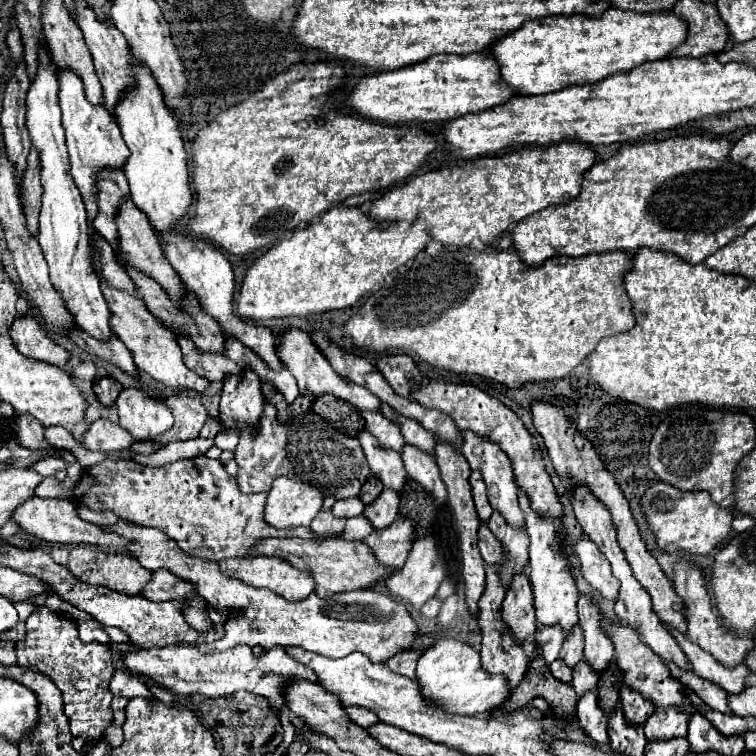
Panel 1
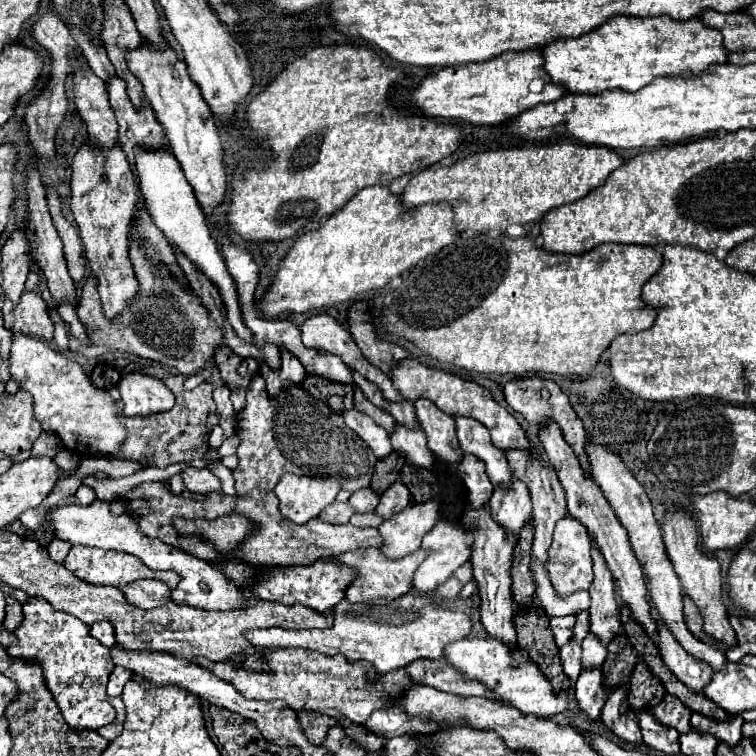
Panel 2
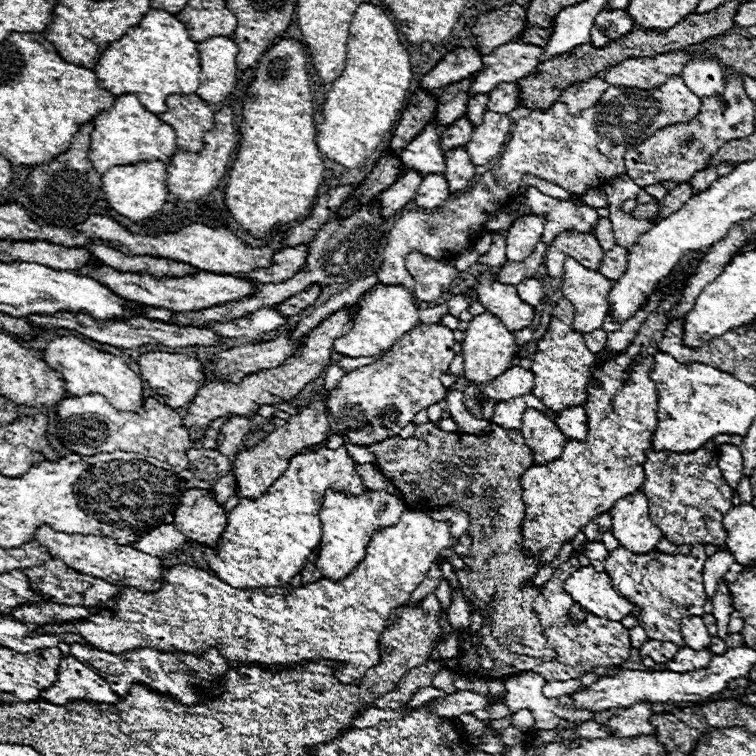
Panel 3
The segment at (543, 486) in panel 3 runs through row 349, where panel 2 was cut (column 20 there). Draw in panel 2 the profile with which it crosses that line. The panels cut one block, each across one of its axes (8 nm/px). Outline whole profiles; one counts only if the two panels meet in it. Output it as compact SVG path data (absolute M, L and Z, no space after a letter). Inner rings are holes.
M30 598L24 606L24 622L14 632L16 644L8 650L14 658L38 662L46 676L46 686L54 694L58 708L76 732L98 730L114 722L114 708L106 696L106 682L114 668L110 648L104 648L88 634L88 624L54 610L44 598Z

